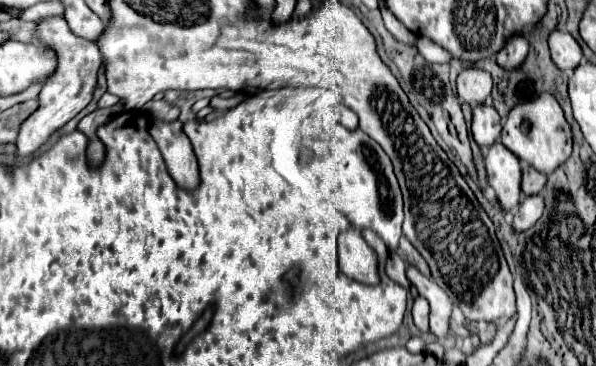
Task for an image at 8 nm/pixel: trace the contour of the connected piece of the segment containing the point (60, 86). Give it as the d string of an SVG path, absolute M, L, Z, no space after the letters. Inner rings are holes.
M49 16L39 20L37 38L43 46L51 48L57 58L57 68L43 82L43 90L39 94L39 108L21 124L17 136L17 154L27 156L33 154L43 142L65 122L69 122L75 114L79 114L93 98L93 90L97 86L97 72L101 68L101 58L95 42L75 36L63 16Z

